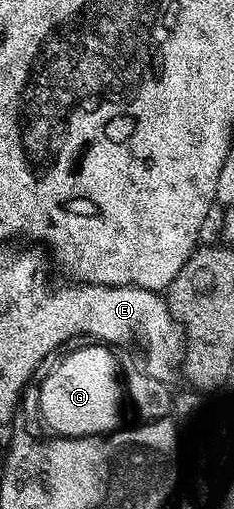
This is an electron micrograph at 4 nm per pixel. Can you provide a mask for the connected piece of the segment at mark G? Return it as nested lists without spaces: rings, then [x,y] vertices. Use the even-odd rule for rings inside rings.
[[[85,343],[85,346],[79,347],[67,354],[47,375],[38,386],[37,400],[38,400],[38,416],[42,417],[44,423],[52,430],[51,433],[62,437],[87,437],[107,435],[120,426],[121,419],[121,397],[123,401],[123,385],[121,382],[121,374],[117,367],[117,359],[113,355],[114,350],[103,343]]]

